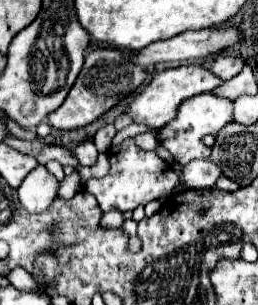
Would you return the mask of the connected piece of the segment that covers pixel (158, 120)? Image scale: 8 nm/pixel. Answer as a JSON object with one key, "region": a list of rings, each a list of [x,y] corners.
{"region":[[[183,64],[179,68],[169,68],[169,70],[163,70],[163,72],[155,74],[151,78],[151,82],[143,88],[143,92],[137,94],[135,100],[127,106],[125,112],[137,124],[163,128],[163,124],[169,124],[175,118],[175,112],[177,112],[177,108],[179,108],[179,104],[183,100],[187,100],[187,98],[191,98],[195,94],[211,92],[219,84],[223,84],[223,80],[219,80],[219,76],[209,72],[209,68],[205,68],[203,64]]]}

